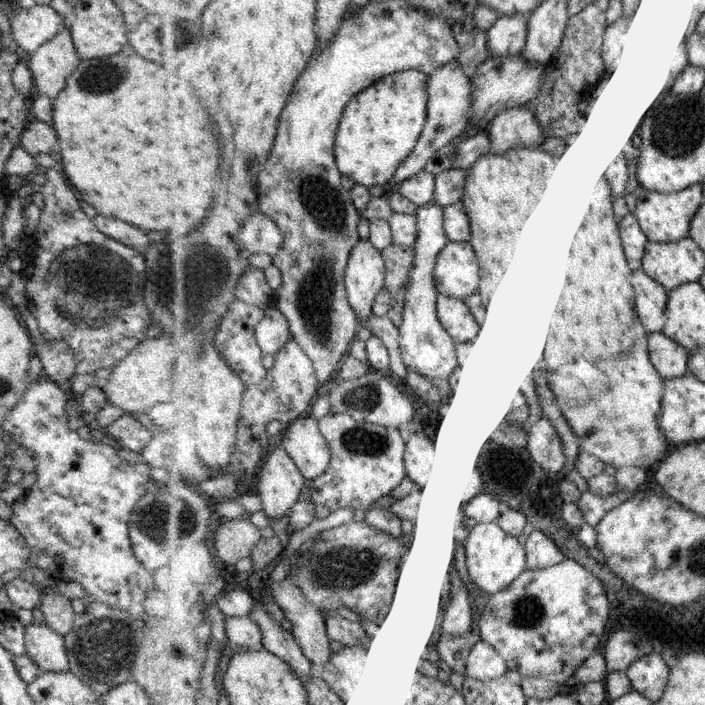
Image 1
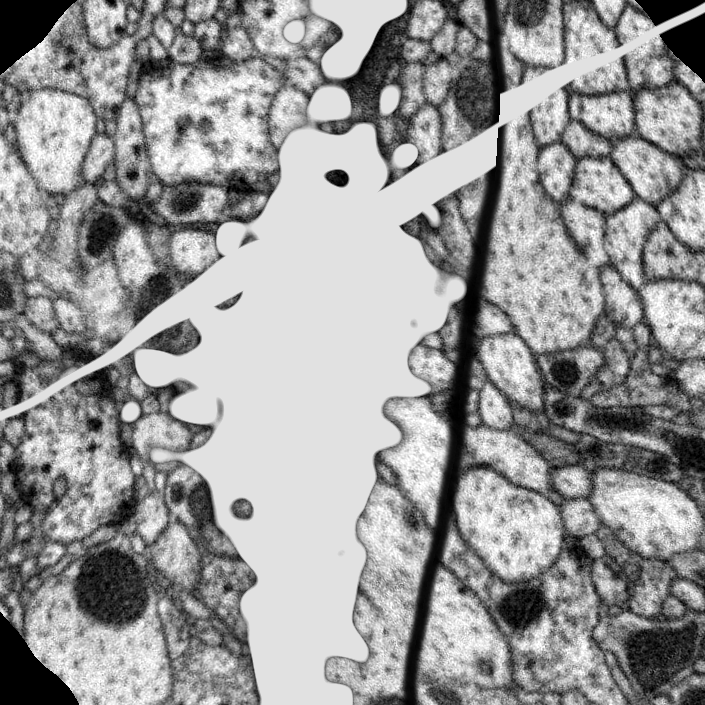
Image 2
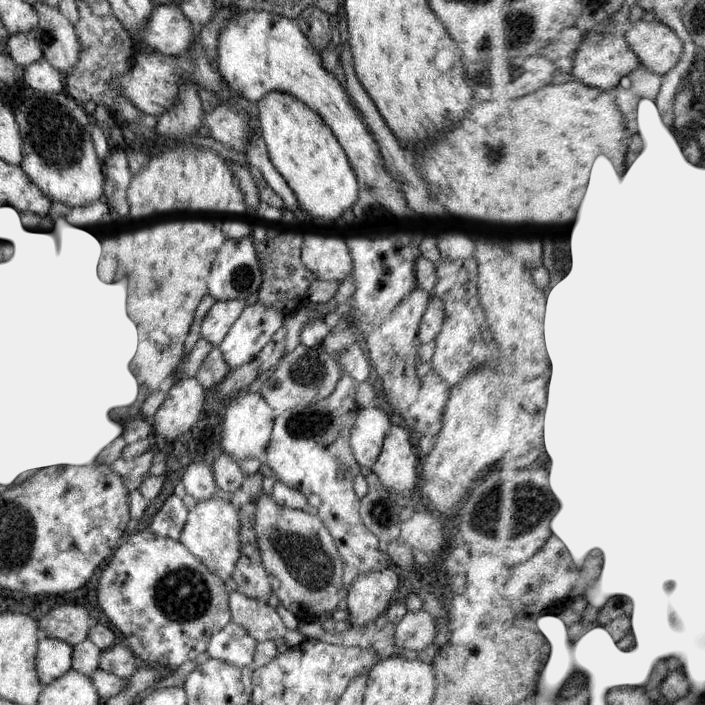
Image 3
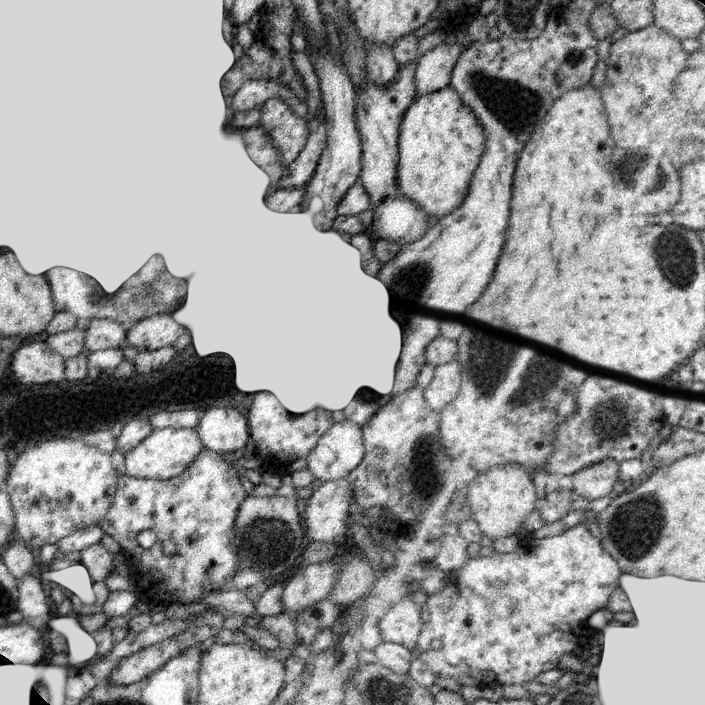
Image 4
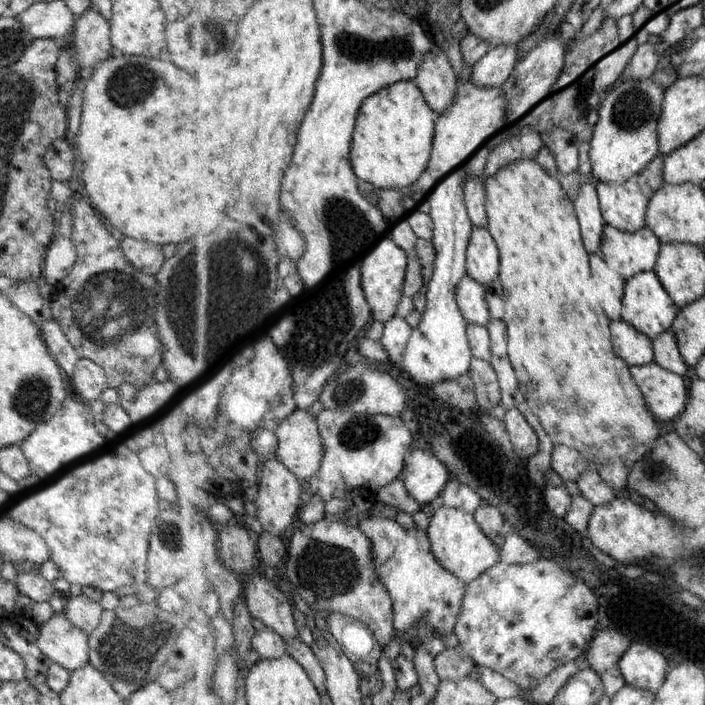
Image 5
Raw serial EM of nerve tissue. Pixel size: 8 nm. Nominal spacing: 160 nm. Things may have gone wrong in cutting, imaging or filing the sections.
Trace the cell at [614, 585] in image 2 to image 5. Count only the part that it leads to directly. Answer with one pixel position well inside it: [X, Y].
[437, 80]

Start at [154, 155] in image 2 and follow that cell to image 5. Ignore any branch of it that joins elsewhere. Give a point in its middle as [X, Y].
[419, 589]

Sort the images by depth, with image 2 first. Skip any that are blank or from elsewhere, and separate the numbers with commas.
2, 4, 5, 1, 3

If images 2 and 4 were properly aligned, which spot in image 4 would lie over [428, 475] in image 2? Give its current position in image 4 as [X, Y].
[445, 291]

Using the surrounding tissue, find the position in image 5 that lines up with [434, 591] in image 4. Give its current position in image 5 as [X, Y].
[147, 513]

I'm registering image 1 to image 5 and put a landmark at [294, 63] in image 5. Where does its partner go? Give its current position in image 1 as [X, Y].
[271, 55]

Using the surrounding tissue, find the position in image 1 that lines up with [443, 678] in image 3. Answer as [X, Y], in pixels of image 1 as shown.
[219, 674]

